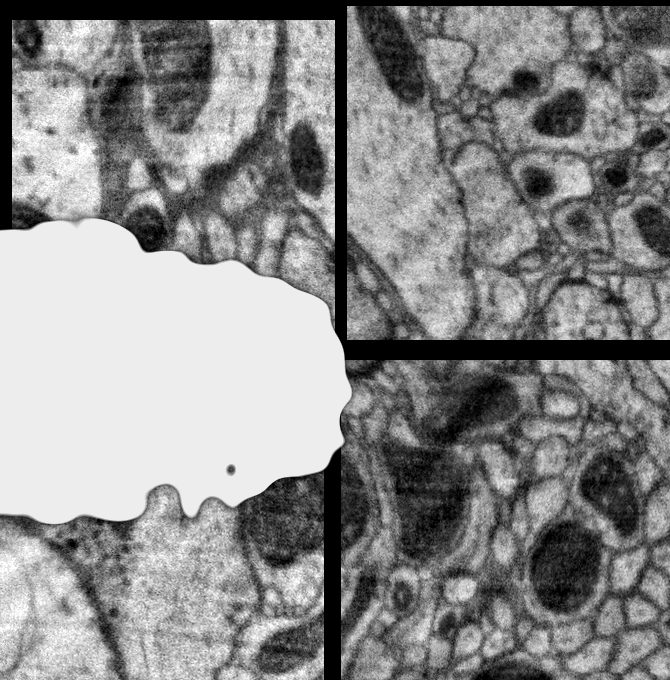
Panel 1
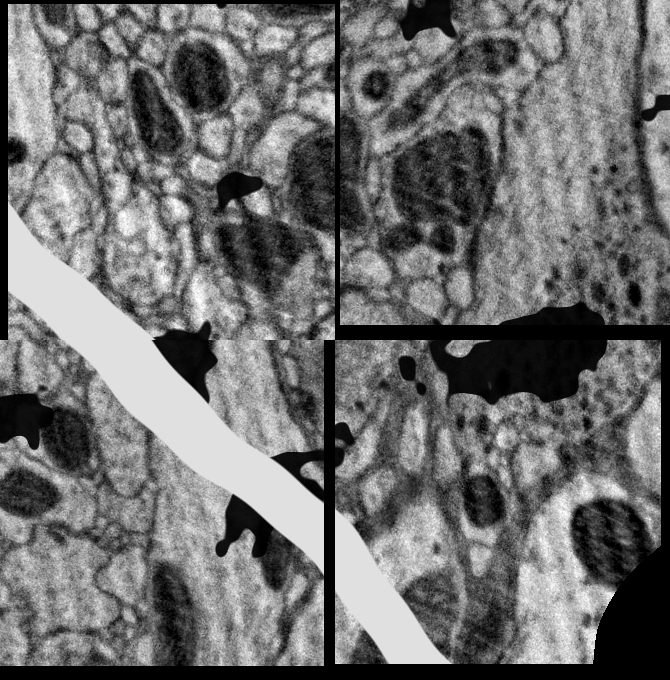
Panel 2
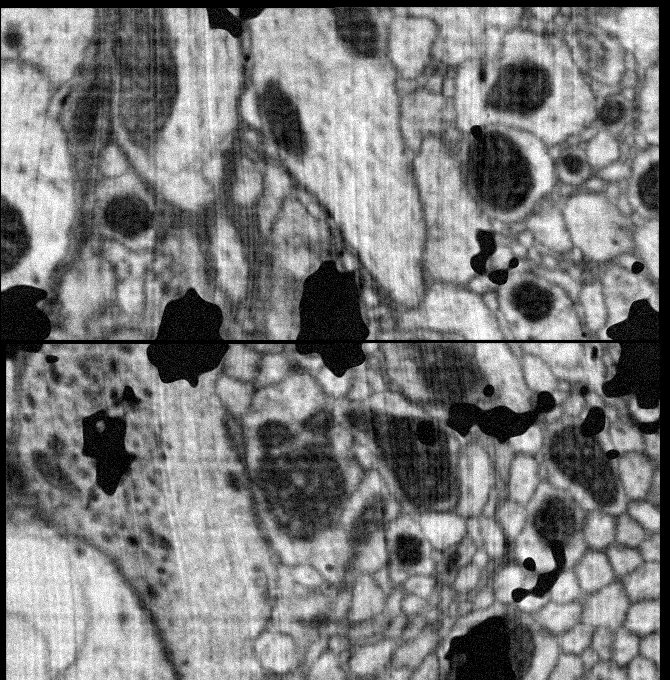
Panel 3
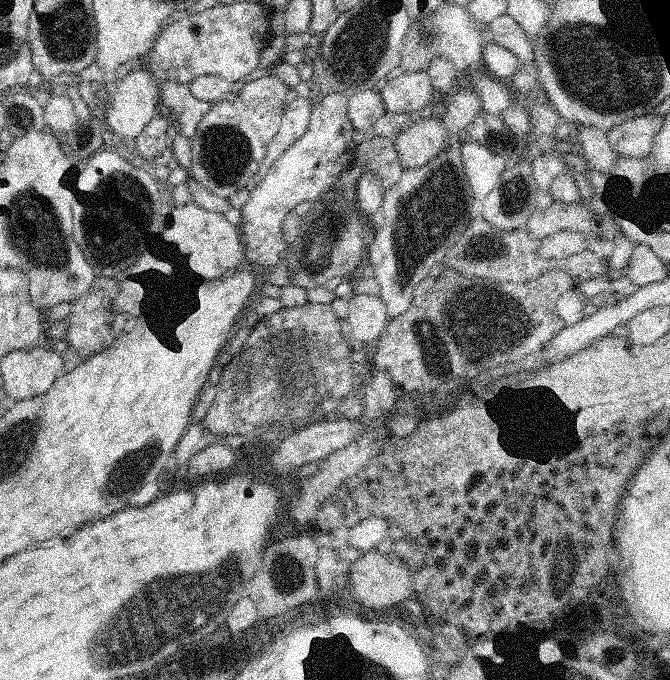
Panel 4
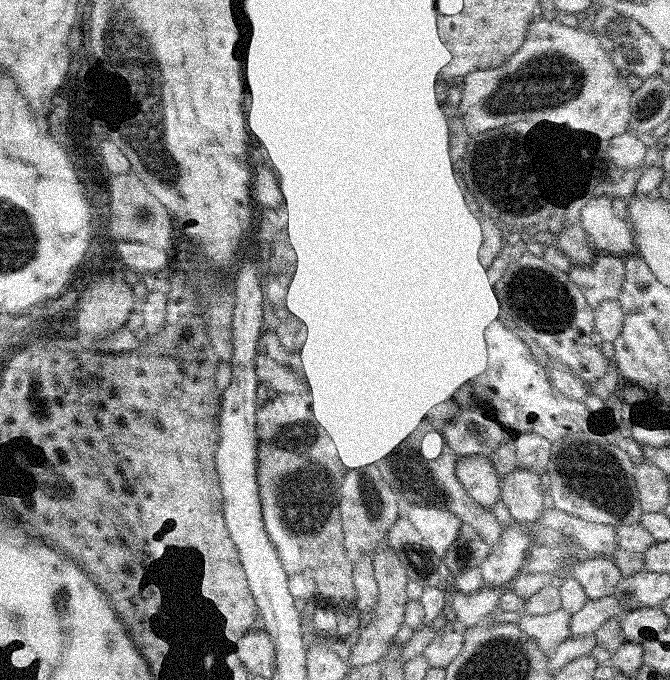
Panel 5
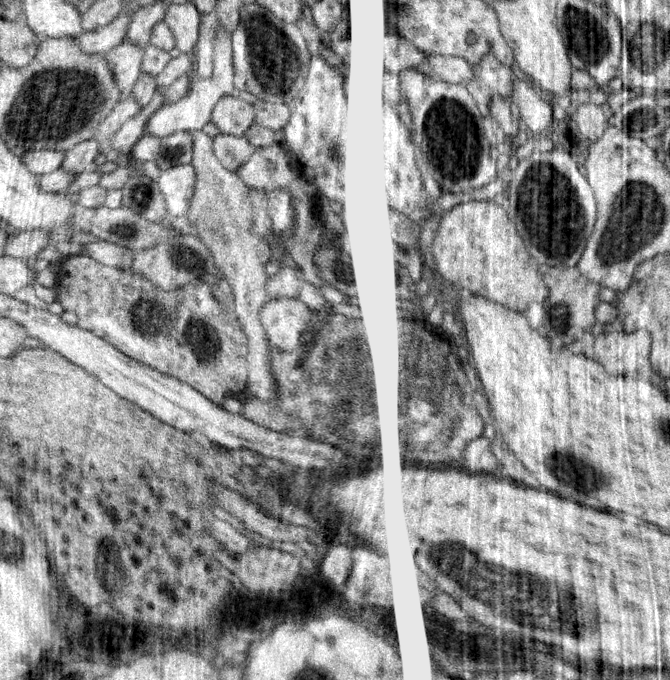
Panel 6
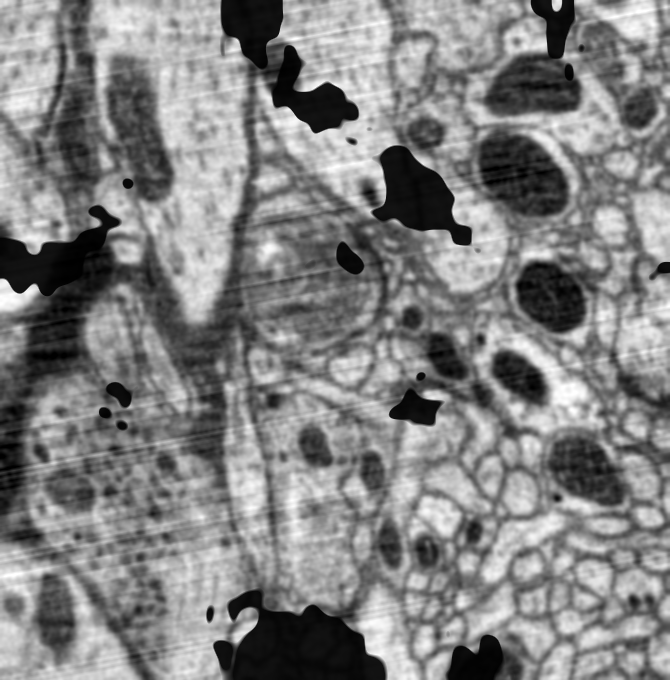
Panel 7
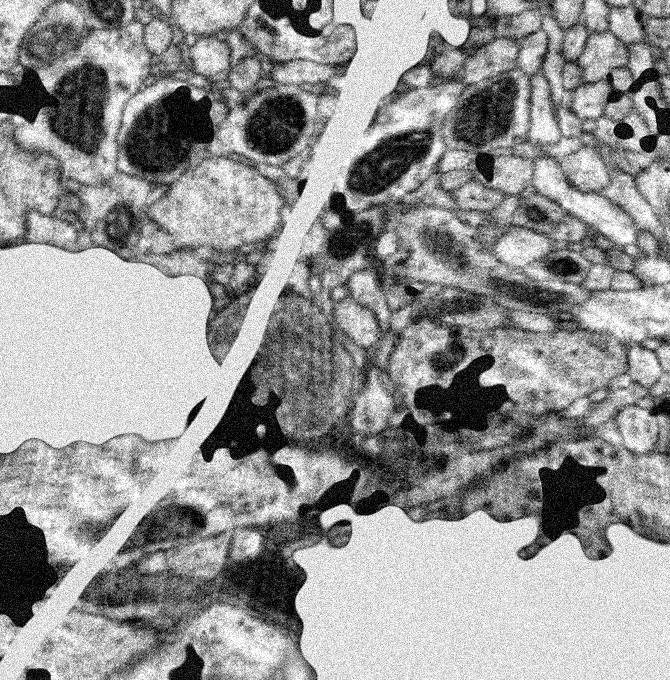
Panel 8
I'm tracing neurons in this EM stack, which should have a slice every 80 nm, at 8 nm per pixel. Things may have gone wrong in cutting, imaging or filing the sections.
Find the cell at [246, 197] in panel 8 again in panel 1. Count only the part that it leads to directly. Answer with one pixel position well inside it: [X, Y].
[502, 228]

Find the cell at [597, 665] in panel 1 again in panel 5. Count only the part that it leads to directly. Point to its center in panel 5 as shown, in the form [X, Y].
[552, 630]

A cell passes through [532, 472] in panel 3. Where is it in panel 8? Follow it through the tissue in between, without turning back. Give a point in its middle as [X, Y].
[510, 173]

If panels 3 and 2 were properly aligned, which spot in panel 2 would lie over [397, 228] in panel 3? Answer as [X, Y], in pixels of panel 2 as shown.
[226, 393]

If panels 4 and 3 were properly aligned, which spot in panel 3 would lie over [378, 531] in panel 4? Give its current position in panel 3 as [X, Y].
[134, 318]

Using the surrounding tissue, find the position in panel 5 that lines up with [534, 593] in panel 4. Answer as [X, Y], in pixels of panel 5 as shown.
[18, 424]

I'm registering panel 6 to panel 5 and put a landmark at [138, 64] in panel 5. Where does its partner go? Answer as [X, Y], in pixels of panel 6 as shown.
[564, 600]

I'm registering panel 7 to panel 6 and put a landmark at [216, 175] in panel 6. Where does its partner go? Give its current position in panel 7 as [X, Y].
[458, 484]

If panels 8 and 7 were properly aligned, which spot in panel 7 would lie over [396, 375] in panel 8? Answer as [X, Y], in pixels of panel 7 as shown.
[303, 399]

